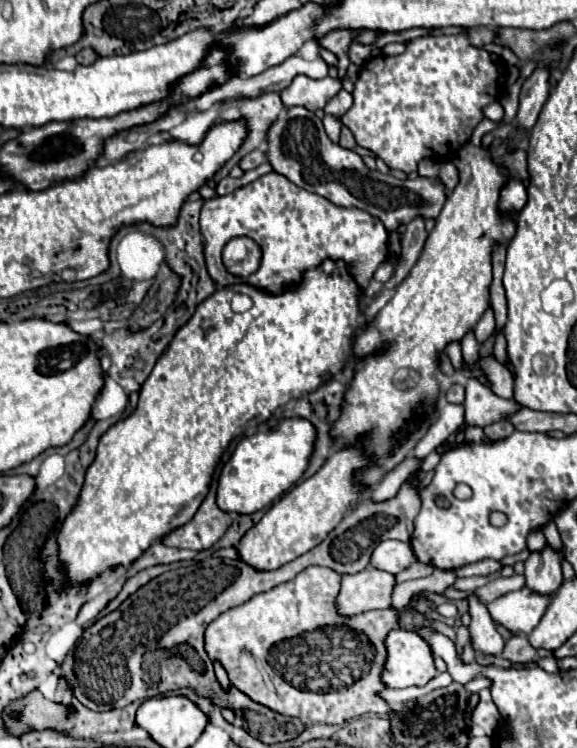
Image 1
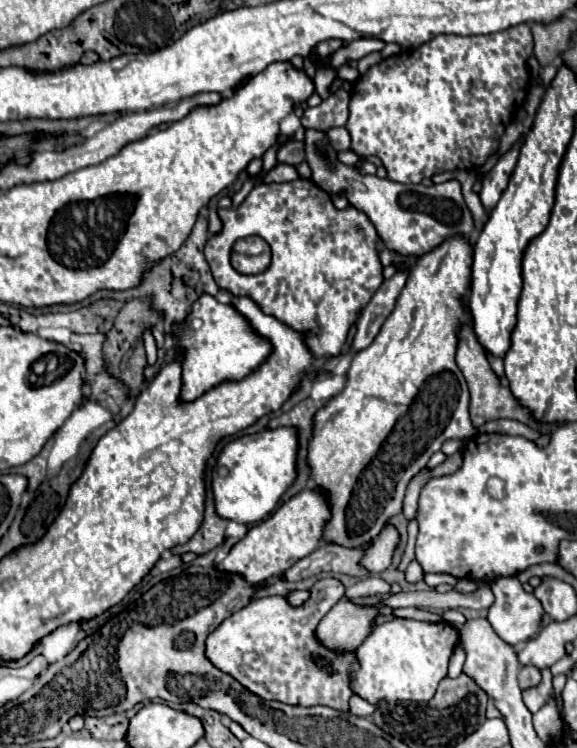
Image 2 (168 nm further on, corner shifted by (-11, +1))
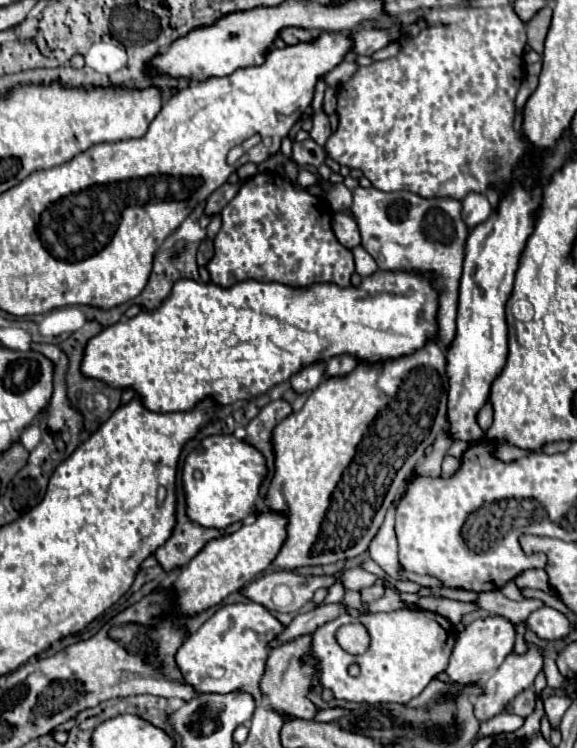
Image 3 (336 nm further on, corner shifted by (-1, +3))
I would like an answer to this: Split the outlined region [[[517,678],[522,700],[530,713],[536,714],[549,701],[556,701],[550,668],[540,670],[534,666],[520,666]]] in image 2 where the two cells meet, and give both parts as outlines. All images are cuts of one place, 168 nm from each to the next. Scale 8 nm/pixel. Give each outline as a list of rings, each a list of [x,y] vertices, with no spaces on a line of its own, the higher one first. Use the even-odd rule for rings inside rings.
[[[520,666],[517,678],[520,689],[527,690],[528,687],[536,686],[536,684],[541,680],[541,670],[534,666]]]
[[[551,669],[541,670],[541,680],[536,686],[521,690],[521,694],[524,705],[533,714],[538,713],[549,701],[556,701]]]

